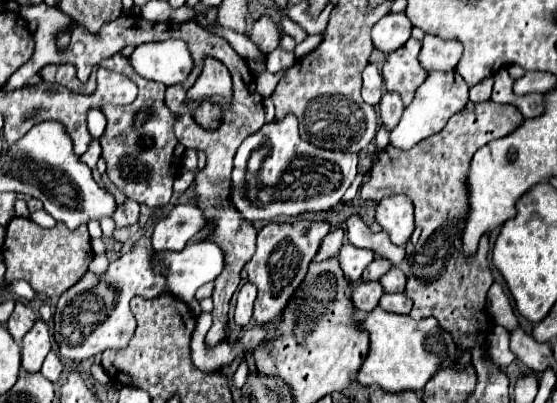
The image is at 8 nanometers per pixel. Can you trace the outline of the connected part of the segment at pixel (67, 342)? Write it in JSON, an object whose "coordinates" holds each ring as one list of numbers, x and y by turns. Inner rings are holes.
{"coordinates":[[132,247,132,251,120,255,110,263,104,275,86,273,86,279,80,279,70,287,56,305,54,313,54,339,60,347,60,357,82,361,94,357,106,349,124,349,136,331,136,321,130,313,130,299,142,295,152,299,166,291,166,279,150,271,152,251,144,247]]}

